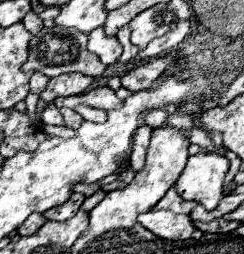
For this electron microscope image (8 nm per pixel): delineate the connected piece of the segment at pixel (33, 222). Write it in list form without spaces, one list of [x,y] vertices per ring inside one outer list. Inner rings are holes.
[[[32,213],[32,215],[16,229],[16,233],[18,233],[18,235],[32,235],[32,233],[36,233],[44,223],[46,223],[46,219],[44,219],[42,213]]]

